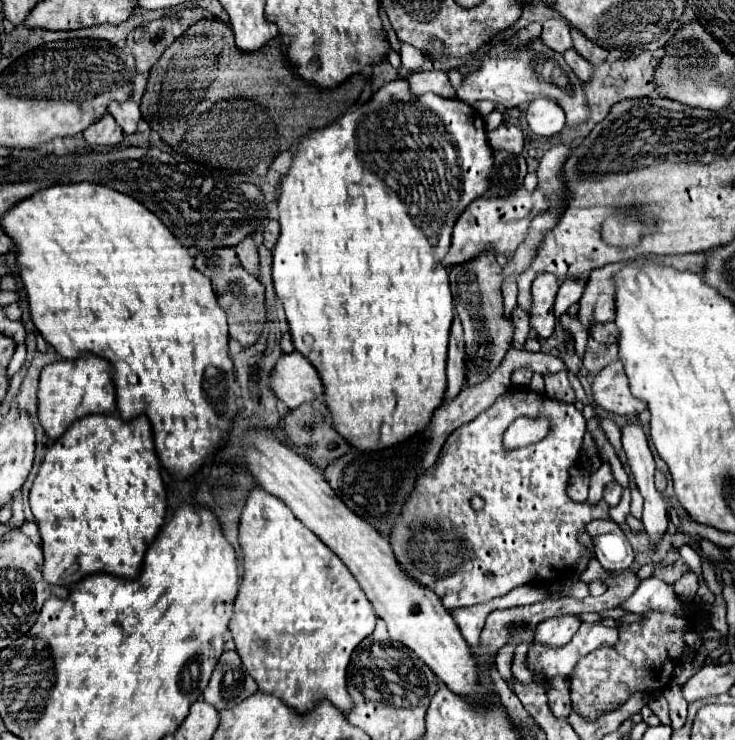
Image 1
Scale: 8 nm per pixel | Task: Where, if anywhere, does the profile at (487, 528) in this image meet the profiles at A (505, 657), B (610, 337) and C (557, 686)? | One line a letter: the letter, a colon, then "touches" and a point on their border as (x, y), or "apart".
A: apart
B: apart
C: apart

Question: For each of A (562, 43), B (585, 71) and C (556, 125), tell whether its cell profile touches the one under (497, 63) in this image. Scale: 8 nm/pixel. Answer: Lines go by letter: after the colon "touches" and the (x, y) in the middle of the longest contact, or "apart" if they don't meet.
A: touches (550, 48)
B: touches (572, 69)
C: touches (556, 104)

